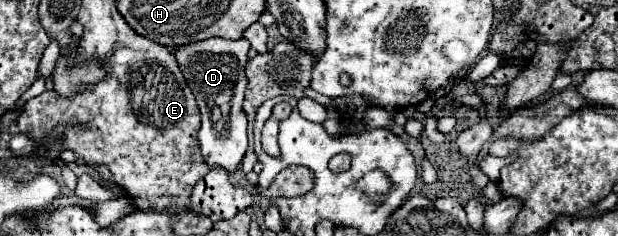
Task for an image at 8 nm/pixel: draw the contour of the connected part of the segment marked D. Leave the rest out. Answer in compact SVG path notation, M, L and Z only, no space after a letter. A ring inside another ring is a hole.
M209 37L205 41L189 43L175 47L173 55L185 75L193 95L197 97L197 105L201 109L203 125L199 131L199 145L205 161L211 167L219 165L233 173L247 149L247 115L243 111L243 93L247 87L245 63L247 63L249 41L241 39L223 39Z

